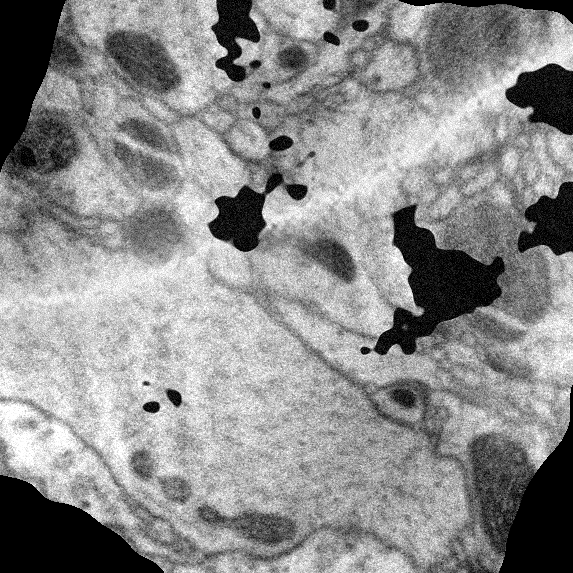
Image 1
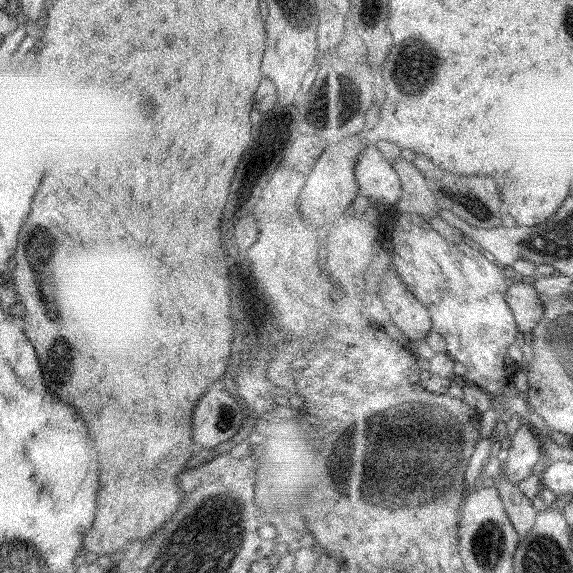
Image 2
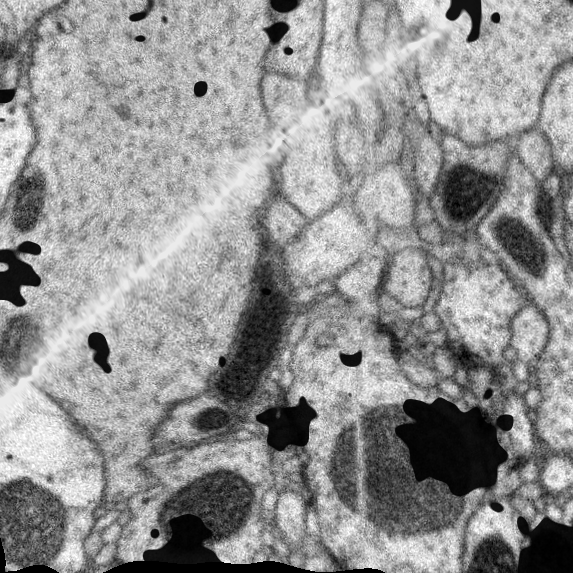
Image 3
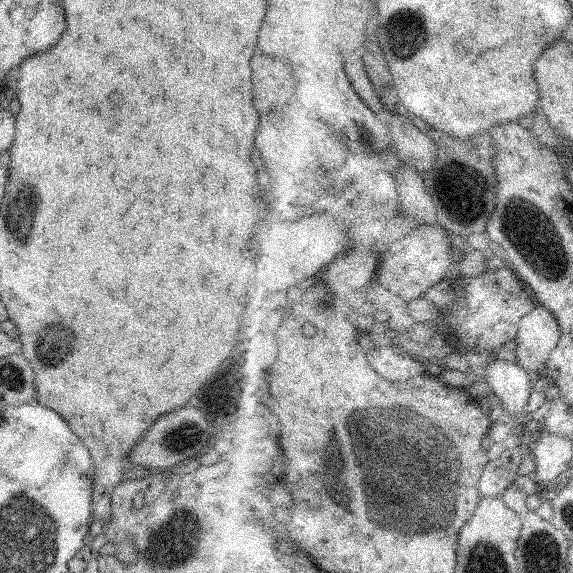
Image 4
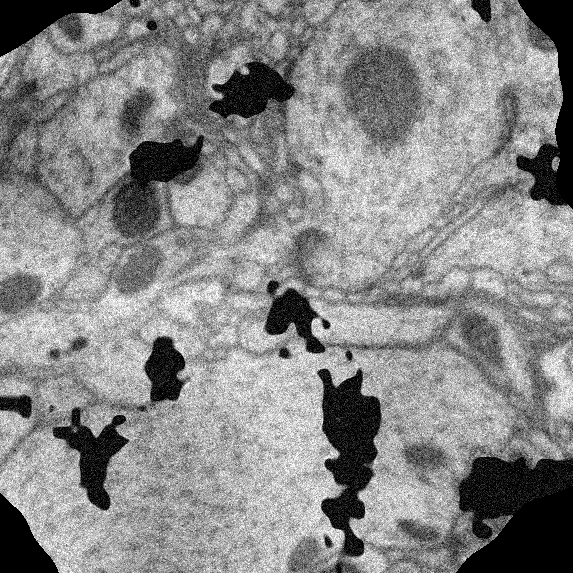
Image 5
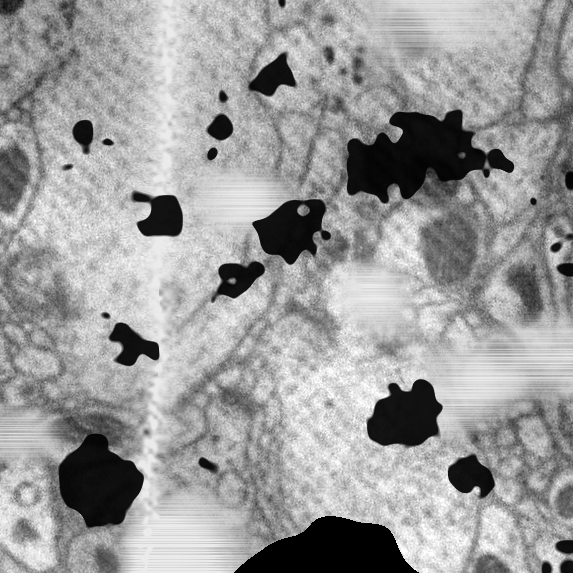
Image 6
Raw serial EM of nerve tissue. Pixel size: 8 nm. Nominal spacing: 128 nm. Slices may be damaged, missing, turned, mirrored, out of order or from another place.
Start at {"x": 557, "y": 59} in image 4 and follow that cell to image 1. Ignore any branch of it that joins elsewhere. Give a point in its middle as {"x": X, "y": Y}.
{"x": 301, "y": 3}

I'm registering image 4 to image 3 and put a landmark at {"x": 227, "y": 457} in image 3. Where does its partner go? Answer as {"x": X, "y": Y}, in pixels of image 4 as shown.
{"x": 194, "y": 488}

